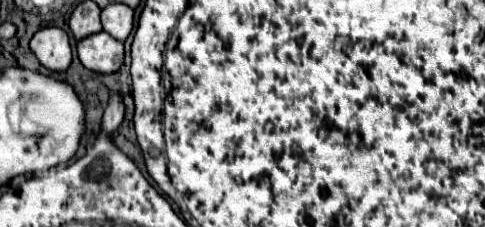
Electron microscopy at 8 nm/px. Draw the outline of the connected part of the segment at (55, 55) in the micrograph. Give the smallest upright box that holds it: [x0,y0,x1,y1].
[30,28,72,72]

